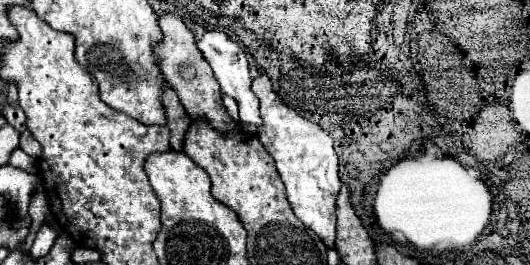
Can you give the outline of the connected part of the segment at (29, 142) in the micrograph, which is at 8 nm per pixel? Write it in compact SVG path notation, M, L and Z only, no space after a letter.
M26 129L24 133L22 133L22 137L20 137L20 149L24 151L24 153L28 153L30 157L38 157L40 155L40 143L32 137L32 133Z

